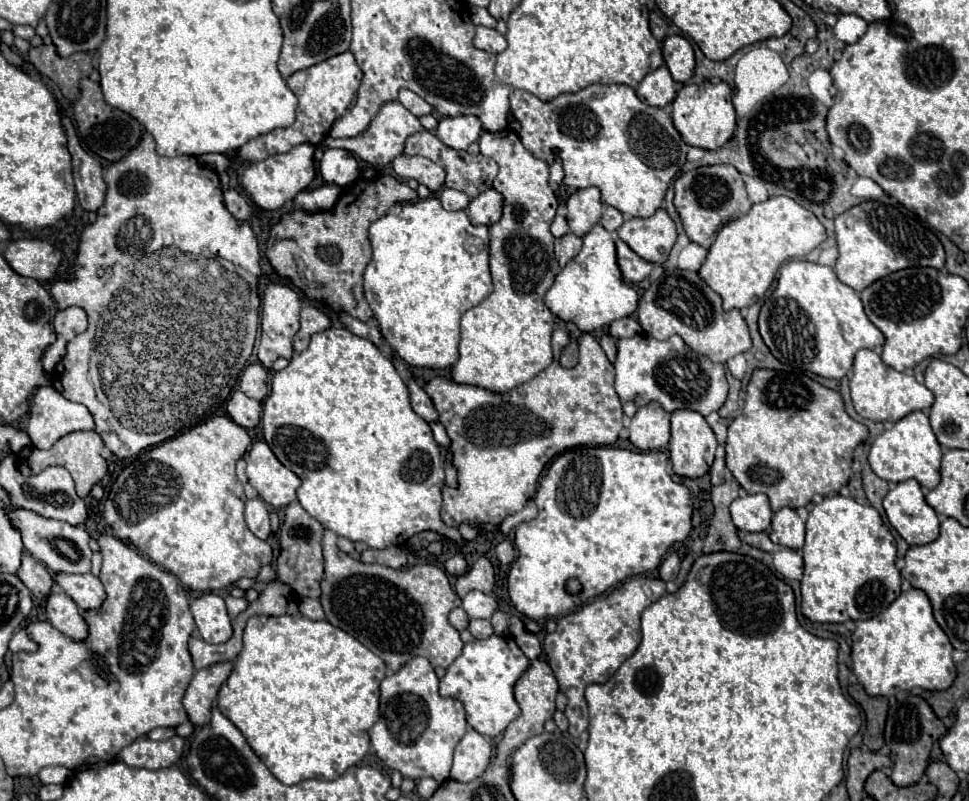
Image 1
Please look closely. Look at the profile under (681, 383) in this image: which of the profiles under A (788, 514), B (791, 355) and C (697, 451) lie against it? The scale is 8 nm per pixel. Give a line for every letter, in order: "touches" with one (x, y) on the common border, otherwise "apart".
A: apart
B: apart
C: touches (690, 410)

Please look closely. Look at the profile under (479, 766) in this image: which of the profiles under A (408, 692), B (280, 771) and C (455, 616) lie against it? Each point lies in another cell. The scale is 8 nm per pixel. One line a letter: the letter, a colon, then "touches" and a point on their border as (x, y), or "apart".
A: touches (454, 749)
B: apart
C: apart

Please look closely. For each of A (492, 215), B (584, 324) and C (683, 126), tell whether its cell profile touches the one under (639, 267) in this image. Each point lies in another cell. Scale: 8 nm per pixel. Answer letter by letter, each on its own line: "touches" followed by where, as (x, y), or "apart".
A: apart
B: touches (617, 264)
C: apart

